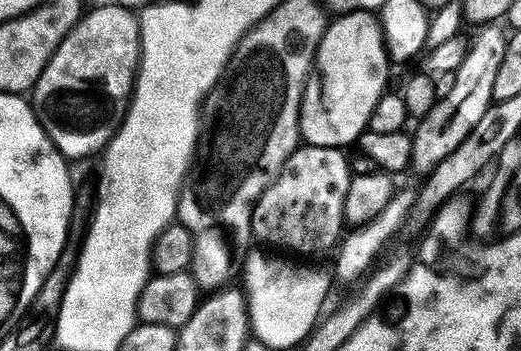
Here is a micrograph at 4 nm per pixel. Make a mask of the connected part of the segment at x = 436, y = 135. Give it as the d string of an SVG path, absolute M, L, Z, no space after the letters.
M480 34L477 38L475 36L469 54L455 70L448 95L445 98L444 95L437 97L434 108L430 108L430 112L426 112L426 116L419 119L415 123L416 130L411 131L411 173L426 176L431 170L438 168L438 164L442 164L442 160L446 160L446 156L450 156L450 152L454 152L454 148L458 148L458 144L462 144L462 140L470 136L470 128L474 128L474 124L482 120L482 116L493 103L494 75L498 73L498 64L502 64L505 45L505 35Z

